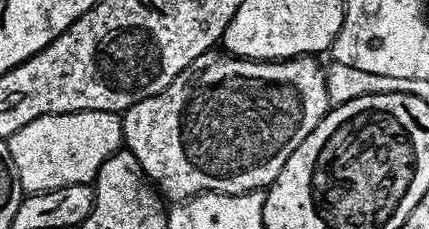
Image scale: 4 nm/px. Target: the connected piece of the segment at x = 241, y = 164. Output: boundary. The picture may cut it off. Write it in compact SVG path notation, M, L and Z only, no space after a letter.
M211 51L200 55L192 59L192 63L188 63L188 67L184 67L184 71L180 71L180 75L176 75L176 79L168 83L168 87L164 87L164 91L148 99L140 99L140 103L132 103L132 107L124 110L121 118L125 148L130 149L132 155L136 155L136 163L140 163L140 167L156 186L159 194L166 199L171 197L171 202L174 203L188 201L201 193L253 193L265 190L274 182L276 175L280 175L284 163L288 163L288 155L292 155L292 151L296 151L296 147L300 147L300 143L308 139L308 135L321 123L331 108L326 90L326 69L314 61L317 60L313 56L289 57L287 61L249 61L243 57L231 57L225 51Z

